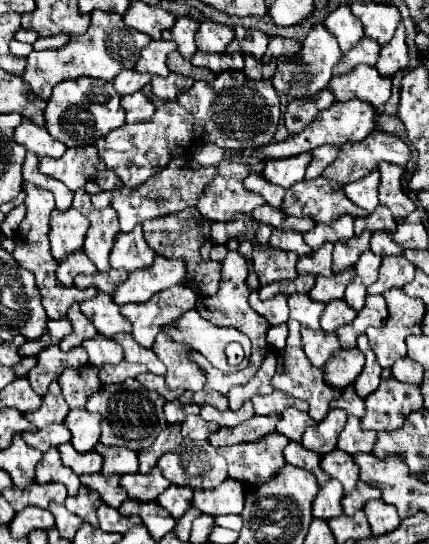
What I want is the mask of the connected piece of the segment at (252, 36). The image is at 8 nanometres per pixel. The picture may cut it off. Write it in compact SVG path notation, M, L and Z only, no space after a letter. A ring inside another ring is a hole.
M237 26L235 38L227 46L227 52L243 52L243 54L247 52L247 54L253 54L257 60L261 60L267 50L267 38L269 36L257 28Z

